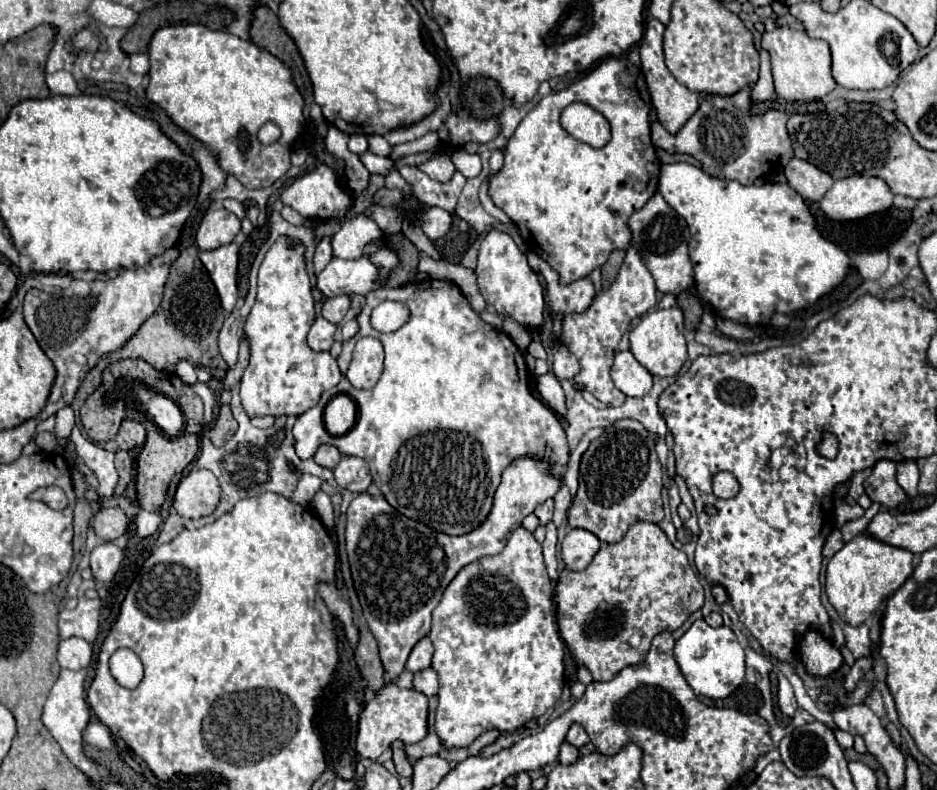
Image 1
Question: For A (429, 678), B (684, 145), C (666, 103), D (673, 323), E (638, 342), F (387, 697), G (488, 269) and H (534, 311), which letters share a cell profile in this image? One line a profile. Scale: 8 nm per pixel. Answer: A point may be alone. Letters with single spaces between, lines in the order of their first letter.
A
B
C
D E
F
G H

